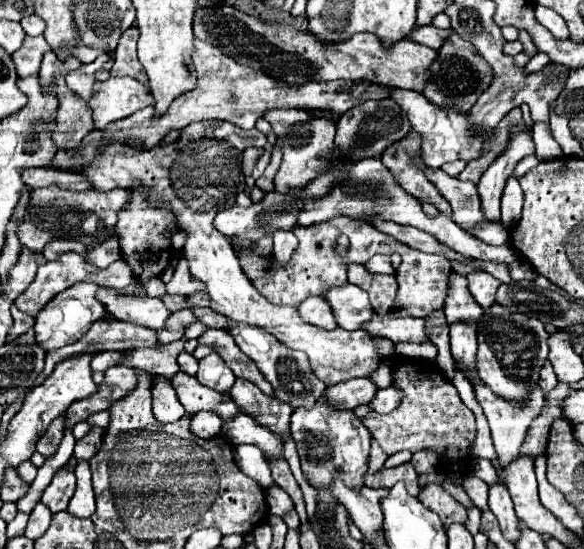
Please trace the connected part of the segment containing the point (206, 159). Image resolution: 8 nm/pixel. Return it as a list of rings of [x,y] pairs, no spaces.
[[[198,121],[182,129],[174,143],[158,145],[150,151],[128,145],[108,145],[102,153],[98,153],[98,161],[94,161],[94,165],[90,165],[82,175],[86,175],[98,191],[146,191],[146,201],[152,207],[168,207],[172,211],[178,227],[186,233],[182,253],[190,261],[190,273],[206,285],[212,301],[210,307],[216,313],[240,323],[264,327],[286,347],[306,353],[312,373],[320,377],[326,387],[354,377],[370,377],[382,363],[382,355],[372,333],[364,329],[346,331],[342,327],[326,331],[316,325],[306,325],[294,307],[270,303],[244,275],[238,255],[228,239],[214,229],[218,209],[234,207],[236,195],[246,187],[246,177],[242,175],[244,149],[264,145],[266,135],[258,129],[238,129],[238,125],[230,125],[228,121]]]

